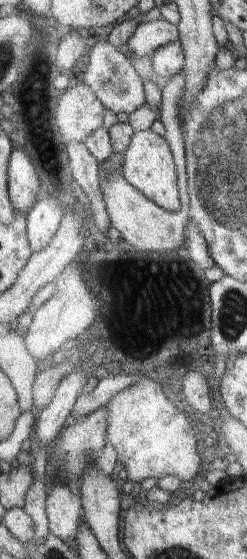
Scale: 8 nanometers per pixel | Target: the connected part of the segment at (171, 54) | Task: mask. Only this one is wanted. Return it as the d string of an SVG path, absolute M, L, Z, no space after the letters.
M180 40L170 42L160 50L156 50L150 60L154 77L163 84L185 67L184 46L182 46Z

